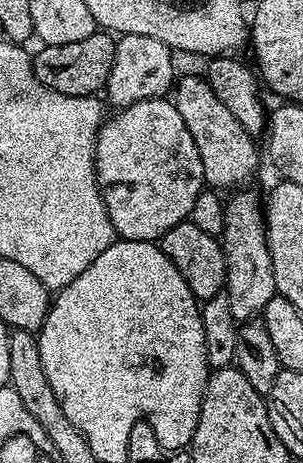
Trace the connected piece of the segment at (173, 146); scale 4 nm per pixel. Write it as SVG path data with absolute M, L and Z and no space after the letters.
M168 97L139 100L130 106L118 109L106 117L97 127L95 144L95 168L97 186L111 216L114 235L126 242L157 242L175 224L186 221L195 208L195 196L206 189L203 160L199 160L199 148L183 124L183 116L173 107Z

